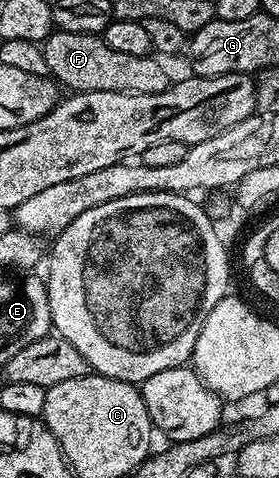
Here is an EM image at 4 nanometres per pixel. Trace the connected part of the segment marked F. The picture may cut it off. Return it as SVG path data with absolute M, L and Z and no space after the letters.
M59 29L50 34L45 41L41 42L44 51L44 63L48 63L48 74L58 82L59 86L75 93L84 91L116 91L117 93L143 93L152 95L164 91L172 83L172 77L166 74L166 69L161 65L163 62L157 56L151 55L127 55L121 51L115 51L108 47L108 43L96 33L77 33L76 31L64 31Z

